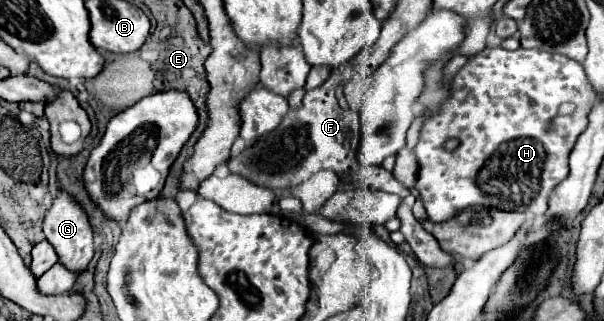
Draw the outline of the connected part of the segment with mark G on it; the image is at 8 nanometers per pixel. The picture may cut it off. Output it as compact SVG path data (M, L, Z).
M60 192L50 210L48 210L48 216L44 218L44 234L46 234L46 240L54 246L56 254L58 254L58 262L64 264L64 268L68 268L70 272L84 272L88 262L92 260L94 256L94 240L92 240L92 228L88 224L88 216L84 214L84 210L66 194L66 192Z

